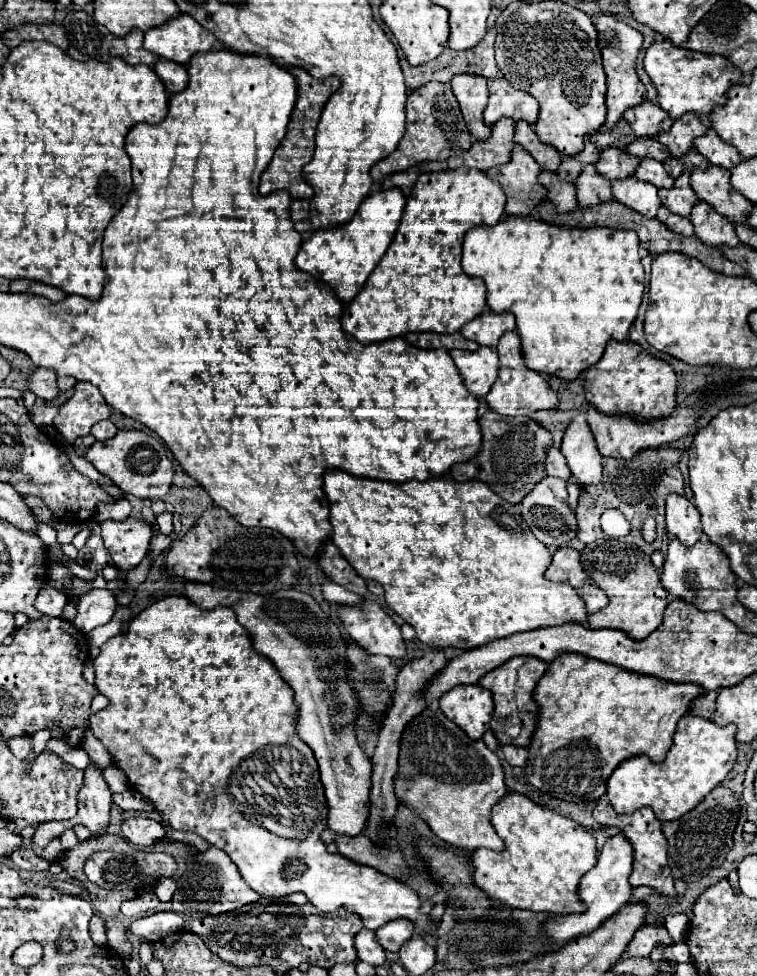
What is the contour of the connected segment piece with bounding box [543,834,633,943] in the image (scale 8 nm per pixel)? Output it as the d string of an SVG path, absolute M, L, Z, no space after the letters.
M617 834L607 839L603 846L603 851L599 853L597 865L583 875L581 887L579 887L579 897L583 905L587 905L587 911L583 915L559 915L553 917L551 921L545 923L543 931L545 935L557 943L557 941L569 941L579 935L587 935L595 931L605 919L615 915L623 905L633 901L633 887L629 885L629 875L633 869L633 847L629 841L622 835Z

